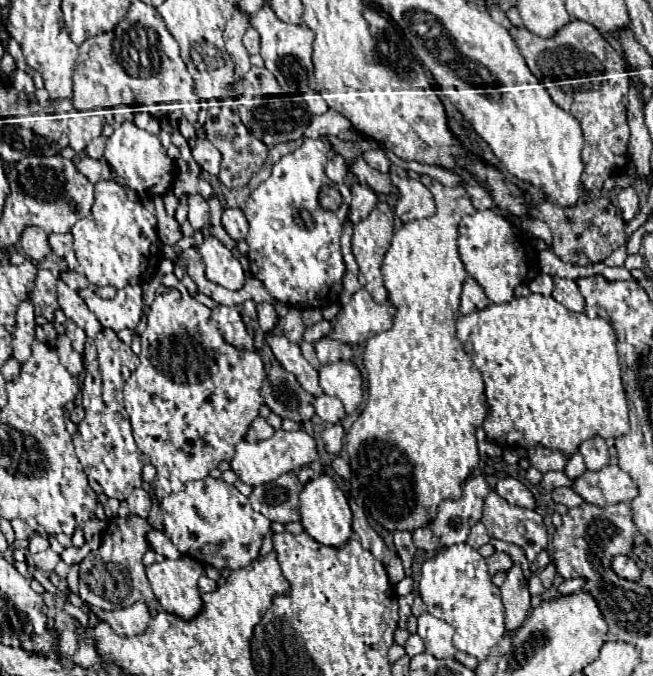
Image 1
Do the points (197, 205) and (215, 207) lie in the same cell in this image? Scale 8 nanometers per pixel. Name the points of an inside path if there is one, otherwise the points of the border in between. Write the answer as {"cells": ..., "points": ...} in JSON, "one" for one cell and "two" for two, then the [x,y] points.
{"cells":"two","points":[[206,200],[208,202],[208,206],[210,209],[210,225]]}

